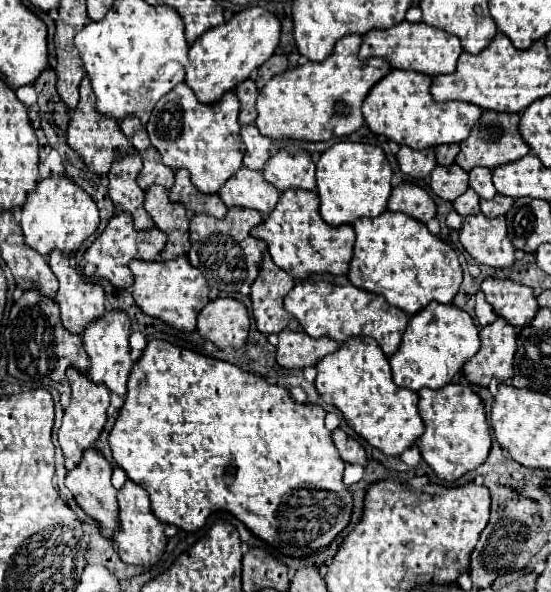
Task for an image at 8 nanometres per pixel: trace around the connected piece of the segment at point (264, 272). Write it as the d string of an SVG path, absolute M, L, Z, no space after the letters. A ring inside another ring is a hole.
M264 252L260 276L252 284L252 292L250 292L254 320L262 334L270 336L286 328L294 332L300 330L298 320L292 314L288 314L282 306L284 296L294 288L294 284L296 284L294 278L282 268L278 268L268 256L268 252Z

